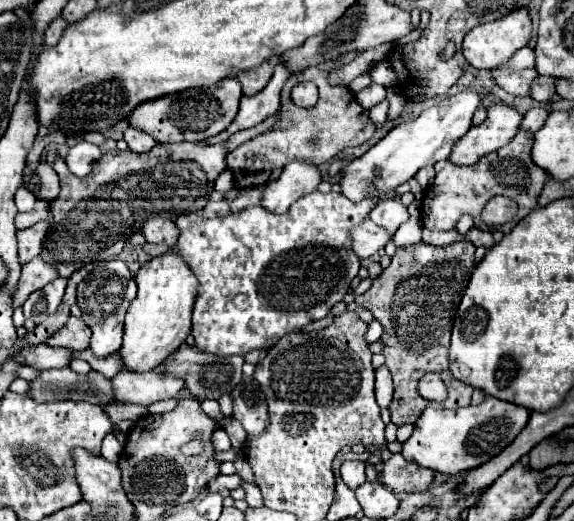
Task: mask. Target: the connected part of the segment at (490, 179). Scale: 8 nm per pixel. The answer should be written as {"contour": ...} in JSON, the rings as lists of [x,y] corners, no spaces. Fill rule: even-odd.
{"contour":[[[518,133],[508,145],[498,149],[496,153],[484,155],[476,165],[472,167],[460,167],[452,165],[450,161],[436,163],[436,179],[432,187],[426,189],[422,199],[422,223],[428,229],[452,229],[462,213],[468,213],[474,217],[476,225],[482,229],[500,229],[508,233],[520,219],[524,219],[532,209],[536,209],[536,199],[540,197],[540,191],[544,187],[544,181],[550,179],[546,171],[536,167],[530,159],[532,149],[532,135]],[[496,195],[510,197],[518,203],[518,215],[510,223],[504,223],[500,227],[490,227],[480,219],[482,207]]]}

